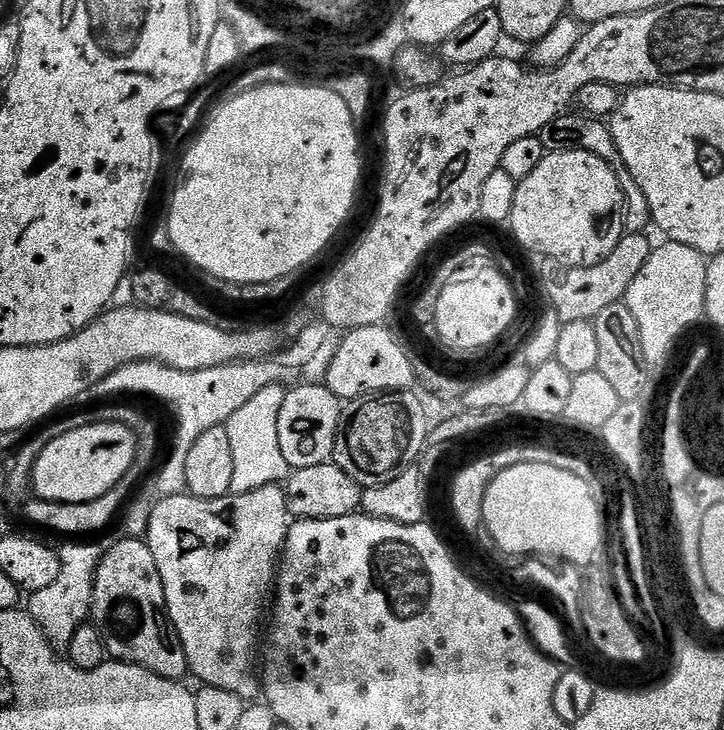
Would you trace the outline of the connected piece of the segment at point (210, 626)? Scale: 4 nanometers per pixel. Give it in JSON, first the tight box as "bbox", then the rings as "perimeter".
{"bbox":[146,484,290,702],"perimeter":[[[271,484],[270,486],[262,486],[258,490],[250,490],[246,494],[226,495],[222,498],[198,498],[197,496],[189,496],[187,494],[181,494],[179,496],[165,496],[157,499],[151,505],[148,513],[148,530],[146,533],[146,542],[150,546],[150,554],[154,554],[154,563],[158,566],[158,574],[162,574],[162,590],[166,590],[166,606],[168,607],[168,616],[172,619],[172,625],[176,627],[176,633],[178,638],[182,642],[182,650],[186,650],[186,658],[188,659],[188,670],[189,673],[194,677],[197,676],[200,679],[199,683],[204,686],[218,686],[218,690],[230,690],[230,694],[238,694],[242,697],[245,702],[252,702],[261,695],[262,692],[262,680],[258,675],[258,664],[256,668],[256,627],[260,624],[260,611],[265,608],[270,600],[270,593],[273,591],[276,583],[276,573],[278,571],[278,561],[284,550],[284,539],[288,536],[288,526],[290,523],[290,517],[288,514],[288,503],[286,502],[286,494],[284,493],[283,487],[280,484]]]}

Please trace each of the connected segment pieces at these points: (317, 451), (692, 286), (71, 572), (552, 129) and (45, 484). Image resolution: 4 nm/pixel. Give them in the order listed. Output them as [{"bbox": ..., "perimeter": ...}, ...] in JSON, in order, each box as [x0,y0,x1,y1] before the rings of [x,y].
[{"bbox":[278,382,342,470],"perimeter":[[[300,382],[297,388],[288,388],[284,394],[282,410],[278,410],[278,446],[282,446],[282,458],[286,458],[289,469],[295,470],[306,466],[322,466],[332,460],[334,446],[338,438],[338,426],[342,402],[323,383],[310,384]]]},{"bbox":[626,242,708,369],"perimeter":[[[671,242],[653,247],[646,266],[638,270],[638,278],[630,282],[626,303],[630,314],[638,322],[642,334],[642,354],[649,369],[660,368],[672,356],[676,343],[687,328],[695,326],[704,316],[706,298],[706,270],[708,260],[698,250]]]},{"bbox":[26,542,102,646],"perimeter":[[[68,542],[65,548],[59,549],[60,569],[58,579],[50,586],[31,593],[27,597],[26,611],[32,621],[44,631],[44,637],[53,645],[67,646],[70,638],[78,634],[92,614],[92,587],[96,571],[100,565],[102,548],[92,542]]]},{"bbox":[539,114,652,233],"perimeter":[[[565,114],[554,118],[554,122],[547,124],[540,131],[539,137],[544,147],[545,153],[565,152],[566,150],[582,150],[583,152],[593,152],[602,162],[614,170],[614,178],[618,178],[618,186],[624,195],[624,227],[628,232],[647,233],[652,224],[652,215],[650,214],[650,202],[646,202],[646,194],[642,194],[638,182],[626,170],[626,162],[622,162],[622,154],[618,154],[618,146],[612,137],[612,129],[603,119],[585,116],[583,114]]]},{"bbox":[31,424,136,504],"perimeter":[[[94,424],[82,426],[54,438],[32,466],[31,491],[50,504],[85,504],[102,498],[128,472],[136,454],[136,436],[124,425]]]}]

